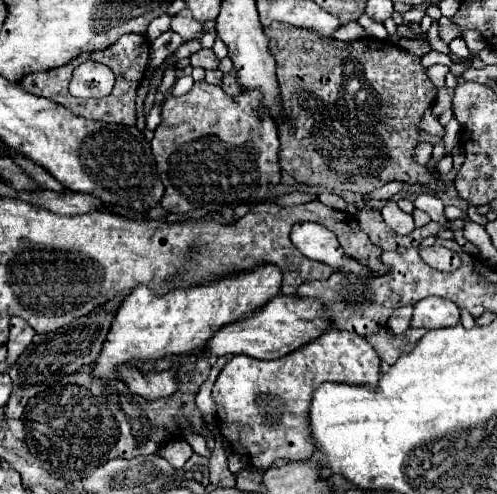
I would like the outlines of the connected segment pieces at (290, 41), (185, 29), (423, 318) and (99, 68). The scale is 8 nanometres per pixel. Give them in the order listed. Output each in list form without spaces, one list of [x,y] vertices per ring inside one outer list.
[[[271,24],[265,28],[265,34],[269,36],[269,52],[277,62],[279,98],[283,106],[281,118],[277,120],[281,142],[279,164],[285,172],[309,186],[357,194],[369,194],[391,180],[419,182],[437,186],[431,190],[443,190],[437,178],[429,170],[419,168],[413,158],[413,150],[419,144],[421,116],[437,98],[437,86],[429,80],[419,56],[377,38],[361,38],[355,42],[325,40],[291,24]]]
[[[185,8],[179,14],[175,14],[175,18],[171,22],[171,30],[177,32],[183,40],[193,40],[193,38],[197,38],[203,32],[203,22],[195,20],[191,16],[191,10]]]
[[[429,296],[415,304],[413,314],[413,328],[453,328],[461,322],[459,306],[453,304],[449,298]]]
[[[87,60],[73,72],[71,94],[83,98],[103,98],[113,90],[113,72],[109,66]]]

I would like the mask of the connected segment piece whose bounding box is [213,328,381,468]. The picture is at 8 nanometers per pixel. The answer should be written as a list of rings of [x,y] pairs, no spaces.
[[[337,328],[325,330],[309,344],[281,356],[277,360],[257,360],[251,356],[233,356],[221,370],[215,386],[213,400],[217,402],[217,418],[221,434],[231,442],[235,452],[247,454],[255,468],[269,468],[275,460],[305,460],[313,454],[313,440],[309,440],[309,400],[313,388],[321,382],[347,382],[347,384],[371,384],[377,386],[381,378],[381,360],[375,348],[359,334],[341,332]]]

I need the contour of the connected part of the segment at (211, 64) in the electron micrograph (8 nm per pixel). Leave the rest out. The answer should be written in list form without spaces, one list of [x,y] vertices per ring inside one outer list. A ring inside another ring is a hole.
[[[199,50],[191,56],[191,66],[201,66],[205,70],[217,70],[219,68],[219,58],[215,56],[213,50]]]

